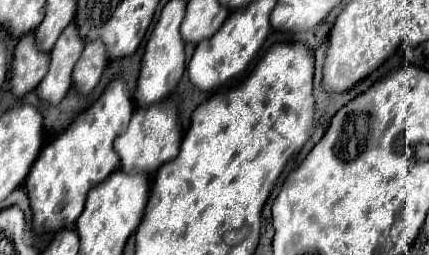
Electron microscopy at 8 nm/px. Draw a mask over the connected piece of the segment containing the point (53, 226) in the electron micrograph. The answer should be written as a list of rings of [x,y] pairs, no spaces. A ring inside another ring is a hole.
[[[113,79],[105,87],[103,95],[41,151],[25,181],[35,233],[59,231],[77,221],[85,207],[89,189],[103,183],[103,179],[119,167],[119,155],[113,149],[113,139],[123,133],[131,115],[133,103],[127,95],[125,81]]]

